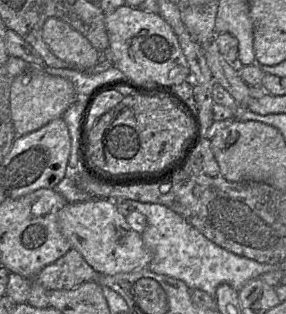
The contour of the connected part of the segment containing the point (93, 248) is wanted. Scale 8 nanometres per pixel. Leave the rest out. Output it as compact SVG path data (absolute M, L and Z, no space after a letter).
M89 198L83 202L66 203L58 213L58 223L71 248L77 250L99 275L127 273L149 265L149 254L141 234L129 226L113 201Z

